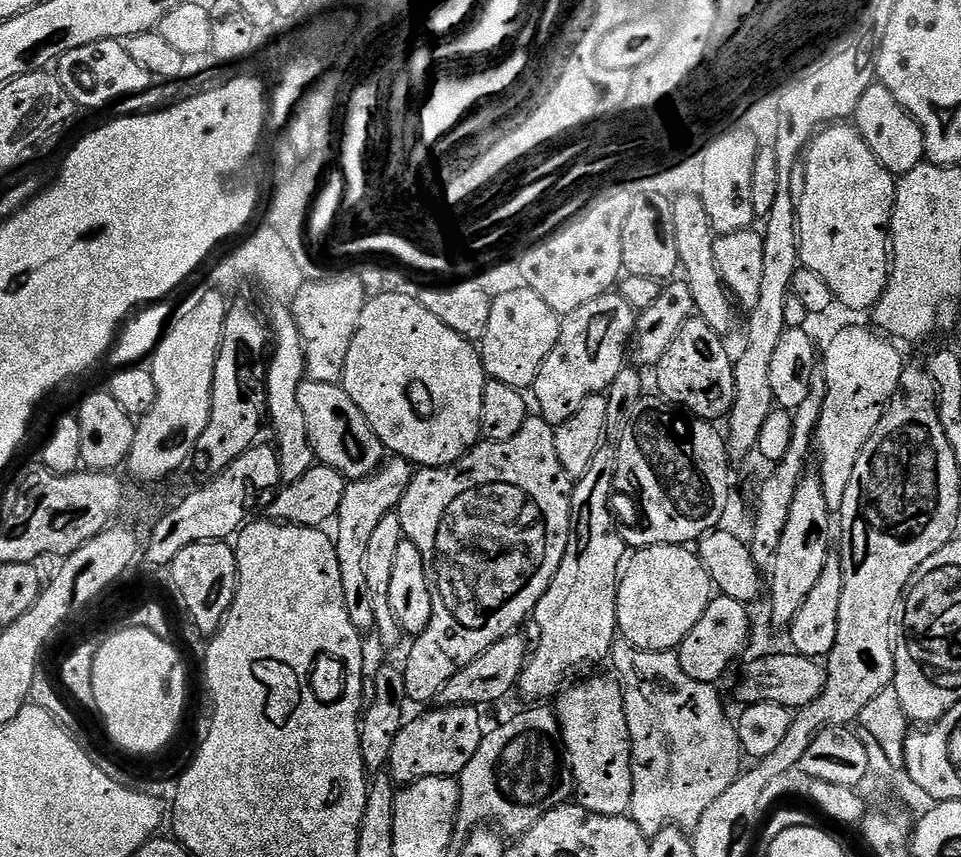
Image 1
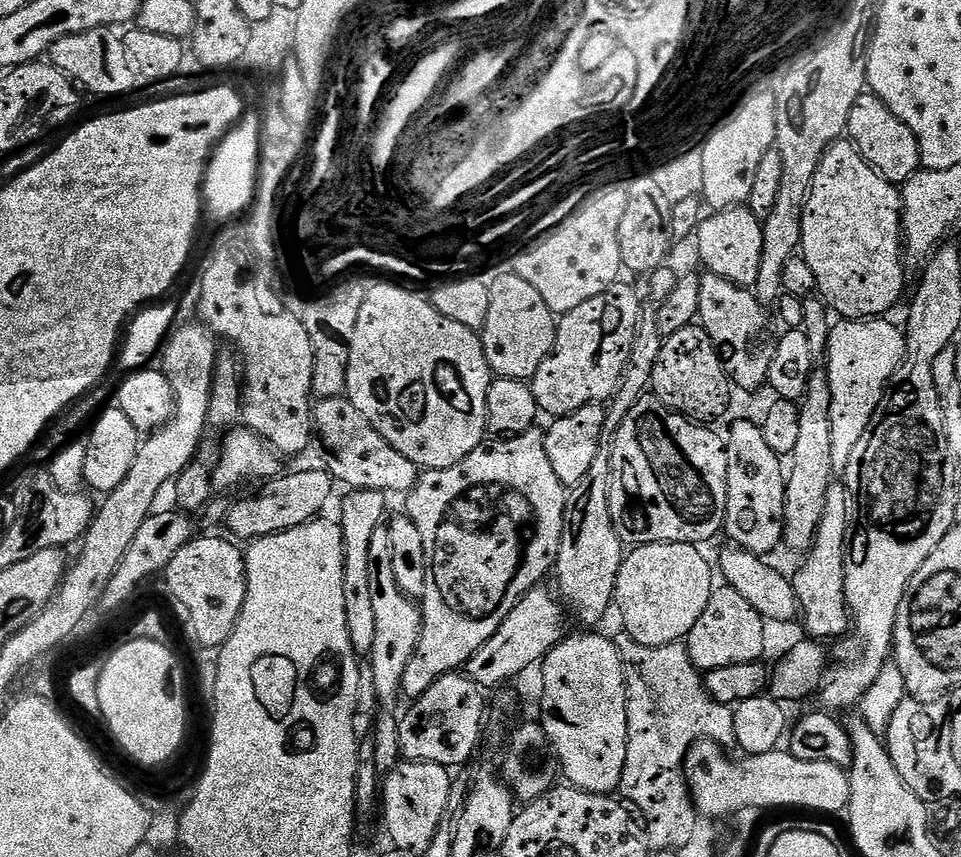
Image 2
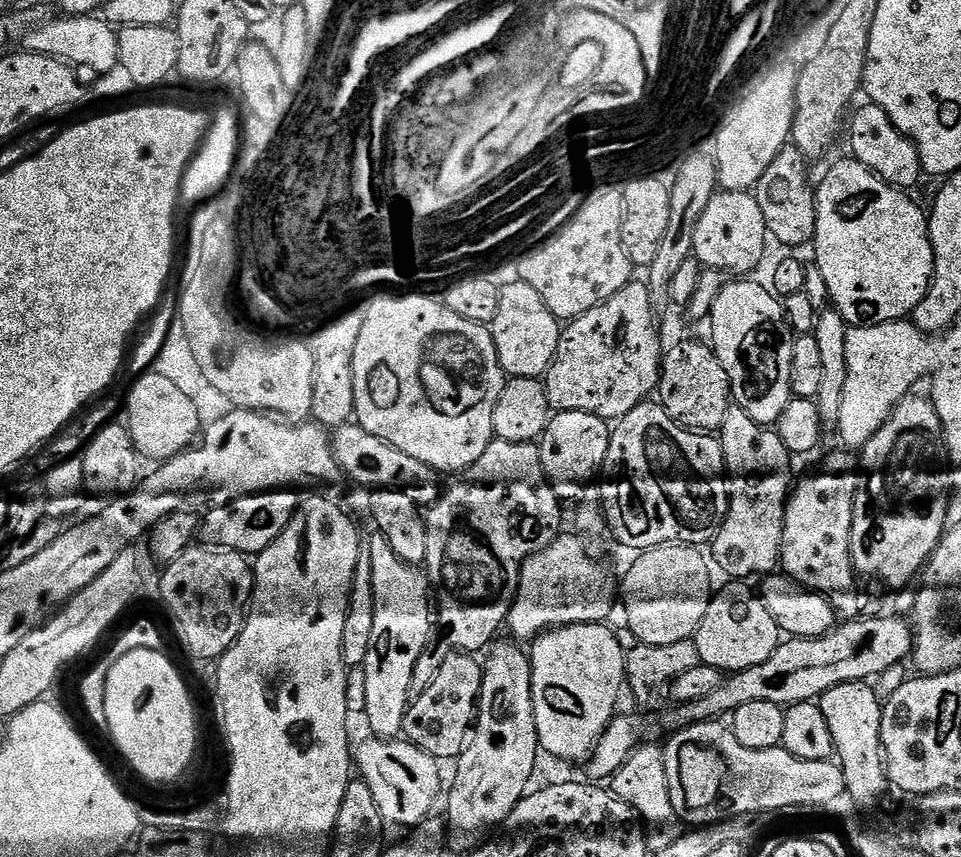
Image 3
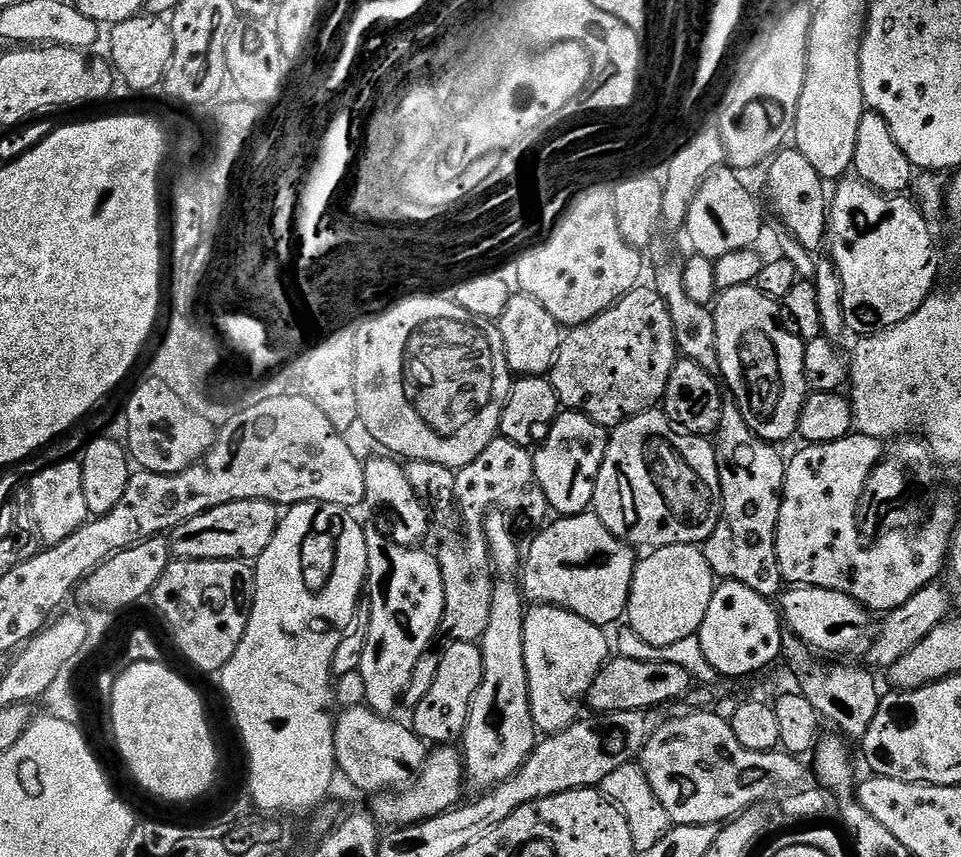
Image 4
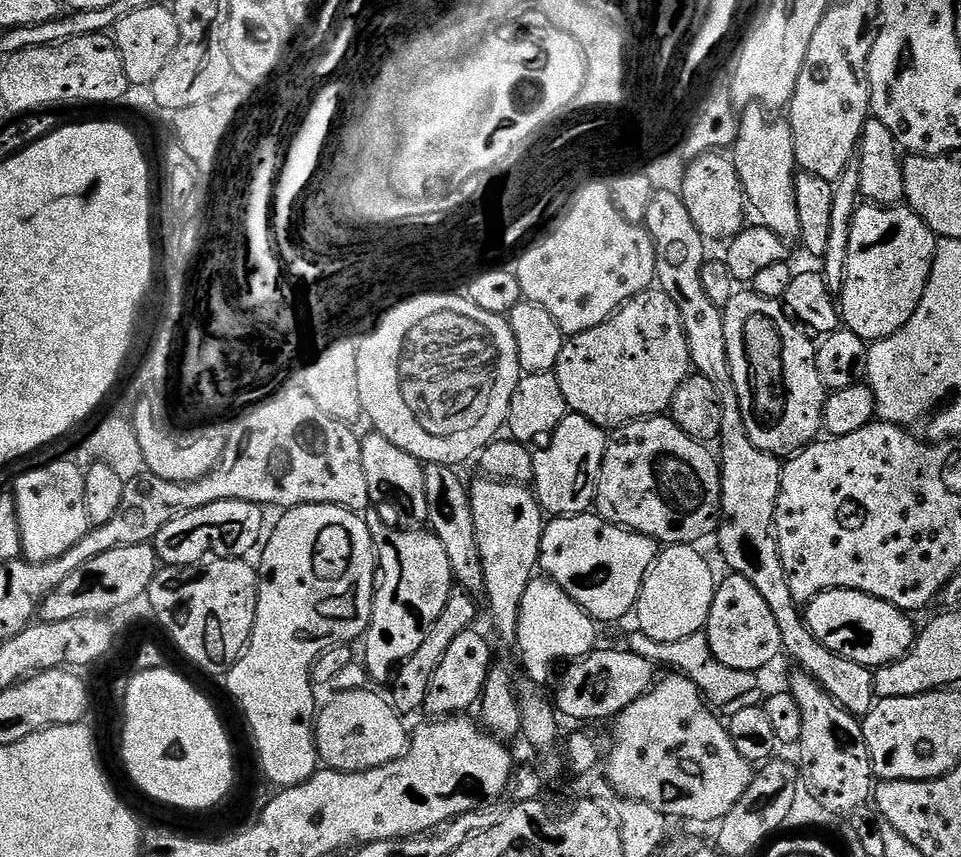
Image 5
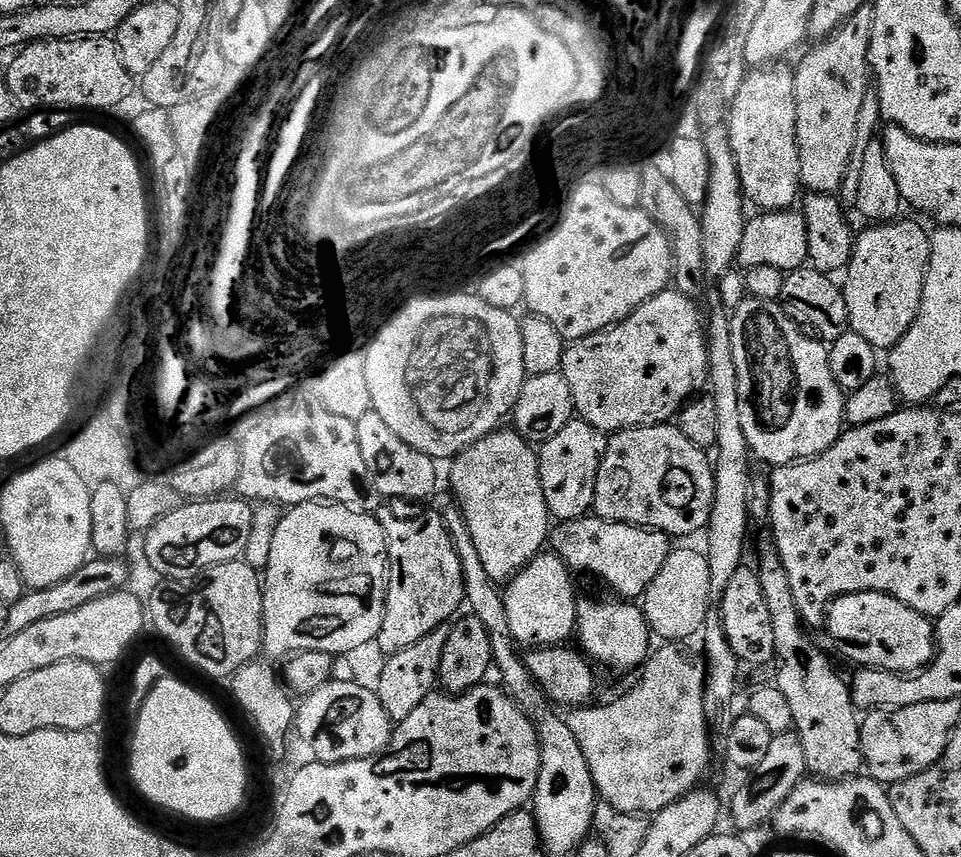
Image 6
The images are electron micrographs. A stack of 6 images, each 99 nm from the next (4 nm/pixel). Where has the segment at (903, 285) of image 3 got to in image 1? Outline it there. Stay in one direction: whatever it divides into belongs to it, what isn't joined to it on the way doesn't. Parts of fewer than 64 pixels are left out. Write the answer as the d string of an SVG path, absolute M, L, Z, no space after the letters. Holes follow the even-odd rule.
M844 122L817 132L802 157L802 172L803 168L804 193L799 193L796 206L801 265L814 270L814 274L830 286L833 301L850 310L869 311L876 307L888 285L890 225L897 177L885 170L874 154L870 154L870 146L866 146L855 127Z

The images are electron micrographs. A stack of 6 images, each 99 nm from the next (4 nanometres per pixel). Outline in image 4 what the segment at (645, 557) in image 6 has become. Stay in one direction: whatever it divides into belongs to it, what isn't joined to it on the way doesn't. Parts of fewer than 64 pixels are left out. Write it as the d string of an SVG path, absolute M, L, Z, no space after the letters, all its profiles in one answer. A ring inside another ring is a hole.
M595 511L554 520L537 531L541 532L523 553L522 591L525 597L536 604L559 604L586 618L586 622L601 626L609 626L615 620L623 621L638 563L637 549L615 536L596 517Z

